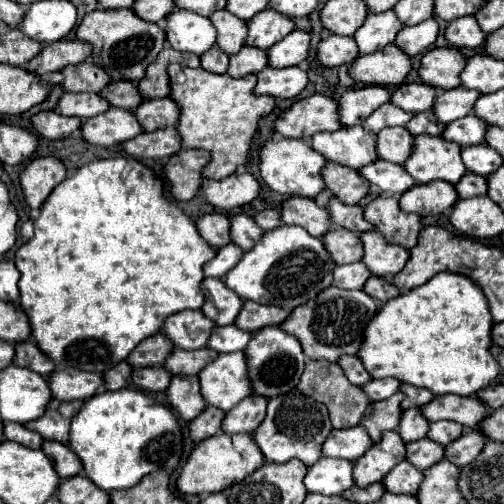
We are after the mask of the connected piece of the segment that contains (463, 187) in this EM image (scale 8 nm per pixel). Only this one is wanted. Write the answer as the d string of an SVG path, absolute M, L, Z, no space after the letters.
M466 174L456 182L456 192L458 198L472 198L472 196L482 196L486 194L486 178L478 174Z

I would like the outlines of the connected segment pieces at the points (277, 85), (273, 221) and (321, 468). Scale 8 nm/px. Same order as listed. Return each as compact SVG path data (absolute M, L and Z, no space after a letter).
M264 68L256 74L258 82L254 94L268 94L274 98L294 98L308 84L308 76L302 68Z
M268 208L268 210L262 210L260 214L254 216L254 222L266 232L266 230L272 230L276 226L280 226L280 216L278 216L278 210L276 208Z
M322 456L308 468L304 486L308 492L316 492L322 496L342 494L352 486L352 462Z

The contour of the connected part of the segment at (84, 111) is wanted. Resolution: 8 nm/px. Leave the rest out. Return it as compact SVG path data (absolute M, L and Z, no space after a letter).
M62 94L56 104L56 112L62 116L78 116L78 118L92 118L98 112L108 110L108 102L102 100L98 94Z

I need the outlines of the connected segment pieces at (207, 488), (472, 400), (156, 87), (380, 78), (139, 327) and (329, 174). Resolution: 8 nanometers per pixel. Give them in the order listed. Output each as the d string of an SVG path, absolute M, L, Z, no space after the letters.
M220 432L194 446L194 450L190 452L190 458L182 466L182 472L176 480L176 490L180 494L196 494L196 496L208 496L212 492L222 492L230 484L244 480L244 476L248 476L262 464L264 464L264 456L260 456L260 450L254 448L250 434L230 436L230 434Z
M436 396L420 406L420 412L430 422L454 420L468 428L476 428L488 416L488 408L476 396Z
M164 48L158 58L146 68L146 76L138 82L138 92L144 100L152 100L152 98L164 98L168 96L168 74L166 74L166 66L172 62L180 62L182 66L192 66L198 68L200 58L196 54L188 54L188 52L178 52L172 48Z
M388 44L374 54L358 56L348 70L348 74L364 86L400 86L408 72L410 58L400 52L394 44Z
M110 158L110 160L96 160L86 166L82 166L74 176L60 182L52 194L44 200L40 208L40 216L34 220L34 236L18 248L14 264L20 270L18 290L20 290L20 306L26 312L30 320L32 336L38 344L38 348L60 368L80 368L88 372L104 372L104 368L112 368L112 364L118 364L120 360L126 360L126 356L148 336L156 334L160 326L164 324L164 318L182 310L198 310L204 304L204 294L200 292L200 280L204 278L202 266L212 260L214 250L200 238L194 222L184 216L180 208L176 208L166 196L162 182L154 176L150 168L140 164L134 158Z
M328 162L320 176L326 184L326 190L330 190L342 204L358 204L368 192L368 184L364 184L364 180L360 180L352 168Z

